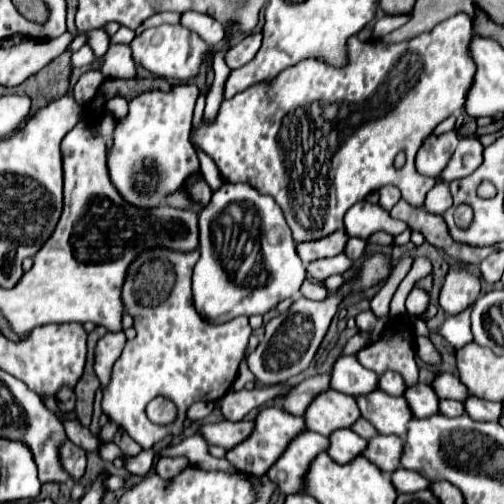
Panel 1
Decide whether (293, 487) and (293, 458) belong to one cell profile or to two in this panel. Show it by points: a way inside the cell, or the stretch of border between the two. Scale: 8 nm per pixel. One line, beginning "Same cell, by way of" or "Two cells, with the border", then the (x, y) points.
Same cell, by way of (293, 473)

